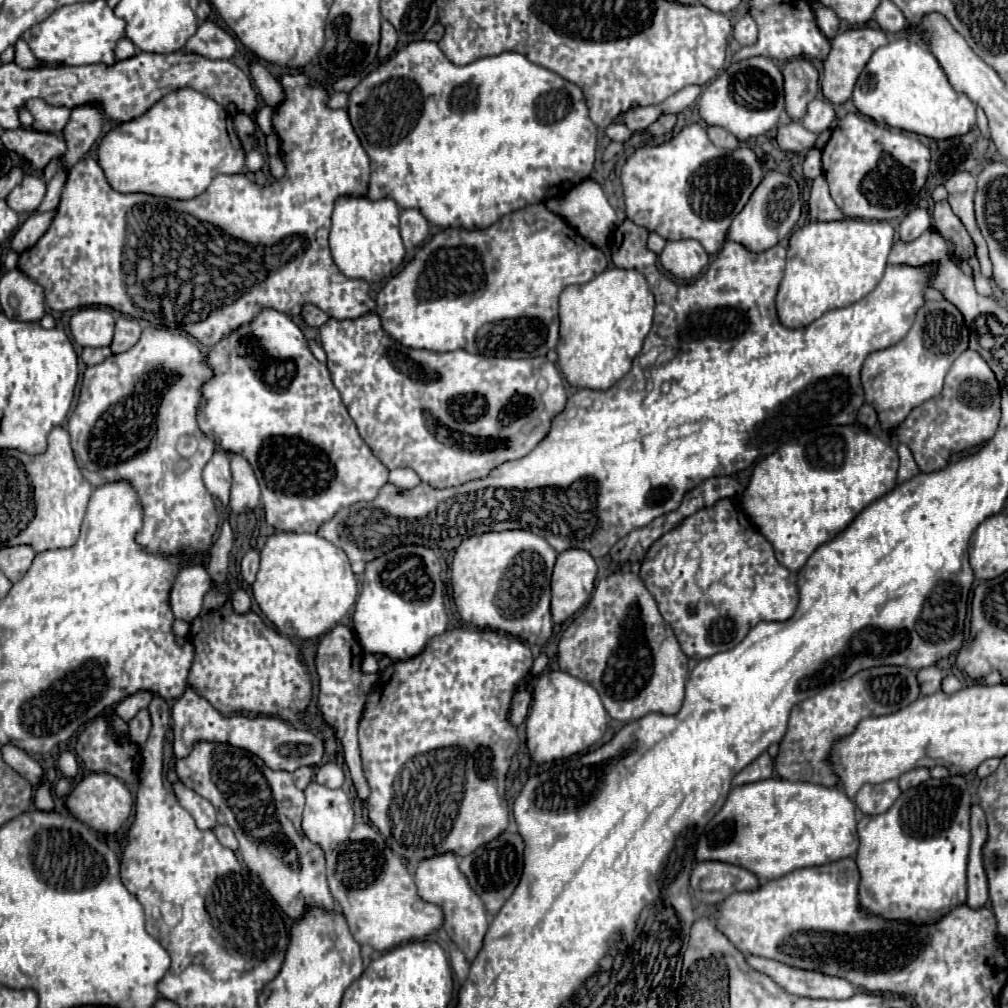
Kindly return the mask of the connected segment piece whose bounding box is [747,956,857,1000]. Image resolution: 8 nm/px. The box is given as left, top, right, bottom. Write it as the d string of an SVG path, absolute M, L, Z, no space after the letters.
M747 956L747 964L751 968L767 974L775 984L779 984L785 992L799 996L799 998L833 998L845 1000L857 994L857 988L837 976L827 976L815 970L795 968L777 960L761 958L761 956Z

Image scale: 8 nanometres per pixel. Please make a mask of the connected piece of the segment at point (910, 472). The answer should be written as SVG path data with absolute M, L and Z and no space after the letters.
M899 444L897 452L899 452L899 460L901 460L901 464L899 464L899 474L897 474L897 482L901 484L901 482L907 482L907 480L911 480L913 476L917 476L917 474L919 474L919 466L917 466L917 462L913 460L911 450L909 450L905 444Z

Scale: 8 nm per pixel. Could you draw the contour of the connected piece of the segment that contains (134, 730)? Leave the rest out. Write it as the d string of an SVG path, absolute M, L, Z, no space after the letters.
M139 710L137 716L129 722L129 738L135 740L139 746L143 746L147 736L149 736L149 732L151 732L149 710Z

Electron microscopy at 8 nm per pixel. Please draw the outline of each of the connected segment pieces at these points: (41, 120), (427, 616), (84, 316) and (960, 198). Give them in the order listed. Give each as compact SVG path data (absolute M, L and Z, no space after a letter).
M29 100L27 102L27 110L35 118L33 128L39 130L39 132L59 134L67 126L67 118L69 118L69 110L67 108L55 108L55 106L45 104L43 100Z
M397 548L367 564L353 616L354 633L365 652L385 654L393 662L419 656L433 638L449 628L437 552L431 548Z
M89 306L77 310L71 320L69 328L79 346L111 346L113 340L113 326L115 320L109 310Z
M959 172L959 174L953 174L945 182L945 188L949 192L947 202L951 204L955 216L963 222L965 230L969 232L969 236L975 242L975 254L979 256L983 276L989 278L989 280L993 280L993 266L991 266L991 260L989 260L989 254L987 254L987 244L985 244L985 240L981 236L981 230L979 230L979 226L975 222L975 214L973 214L975 178L969 172Z

